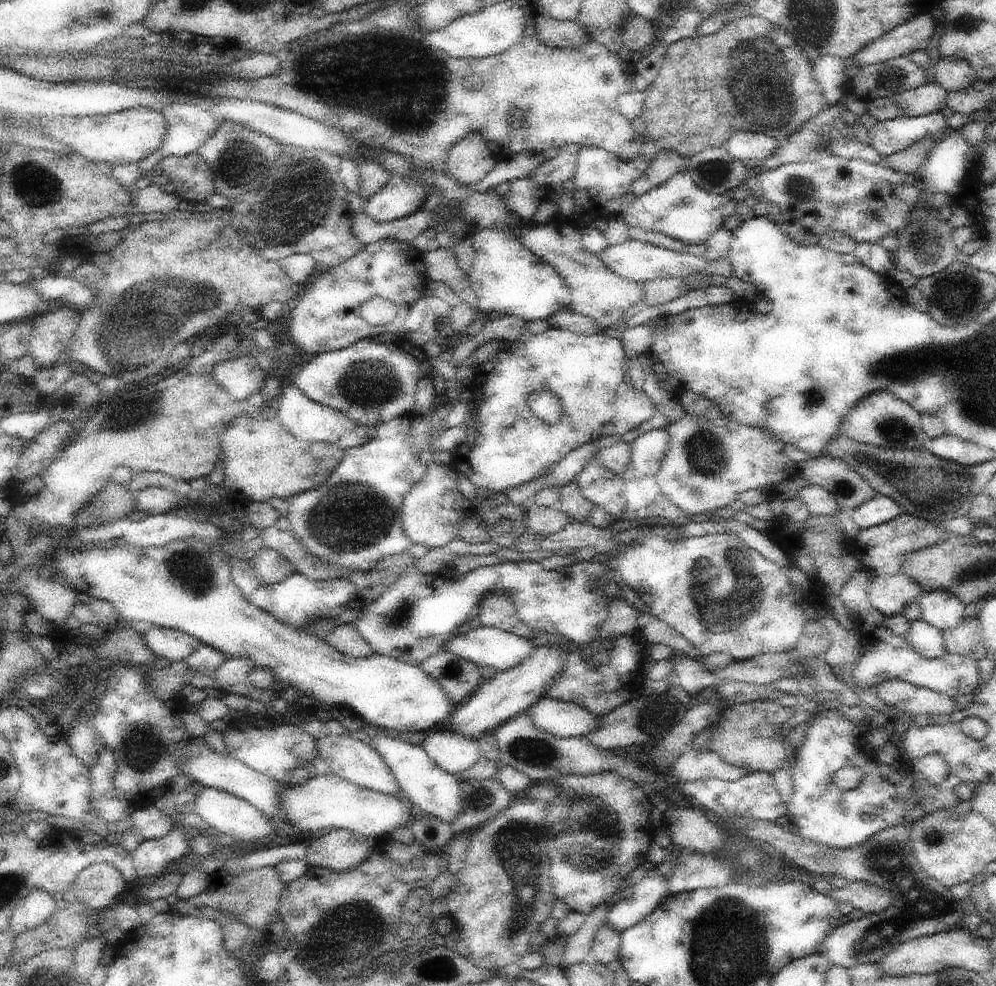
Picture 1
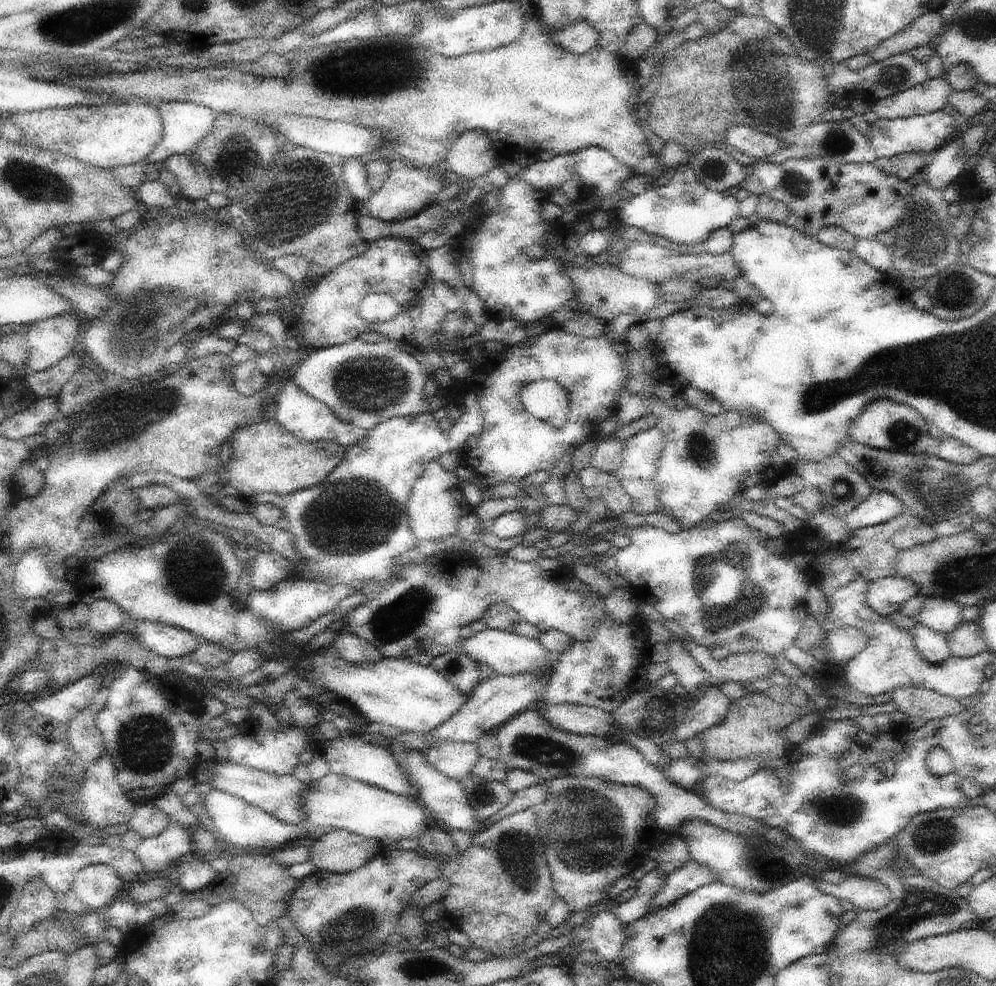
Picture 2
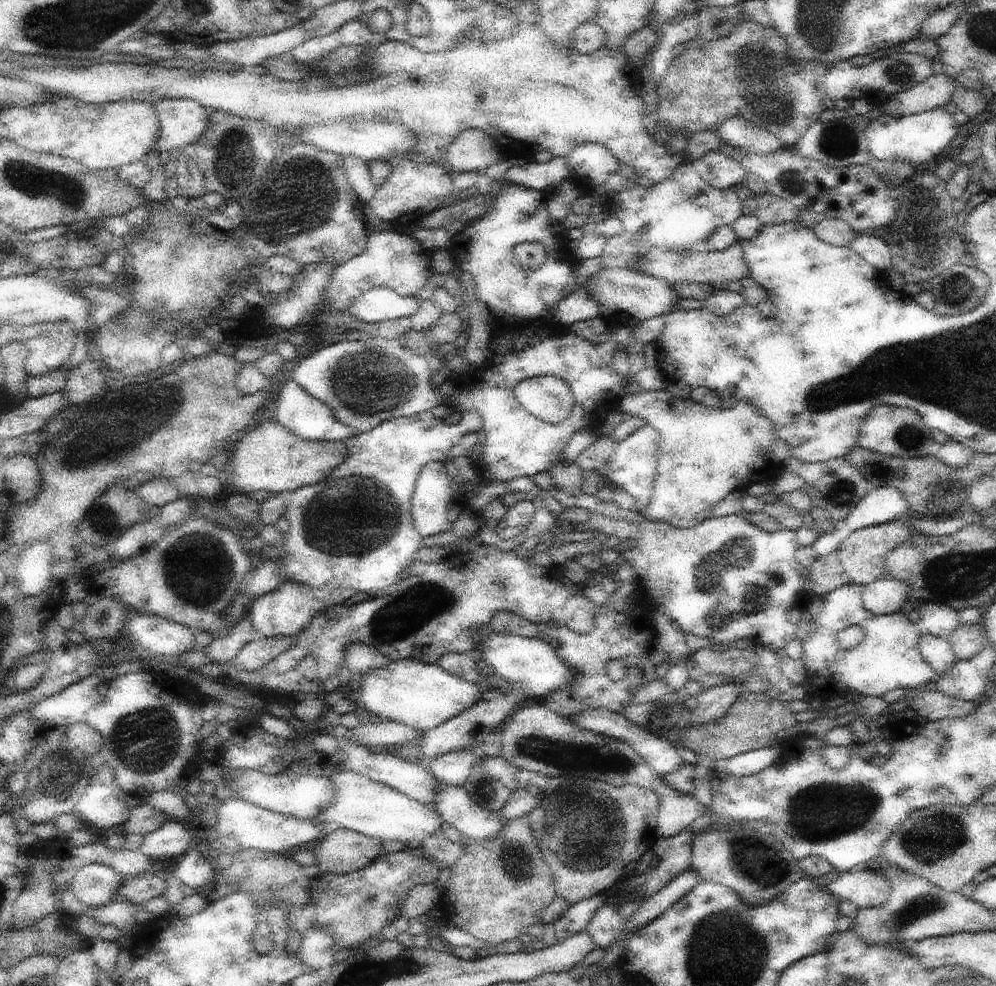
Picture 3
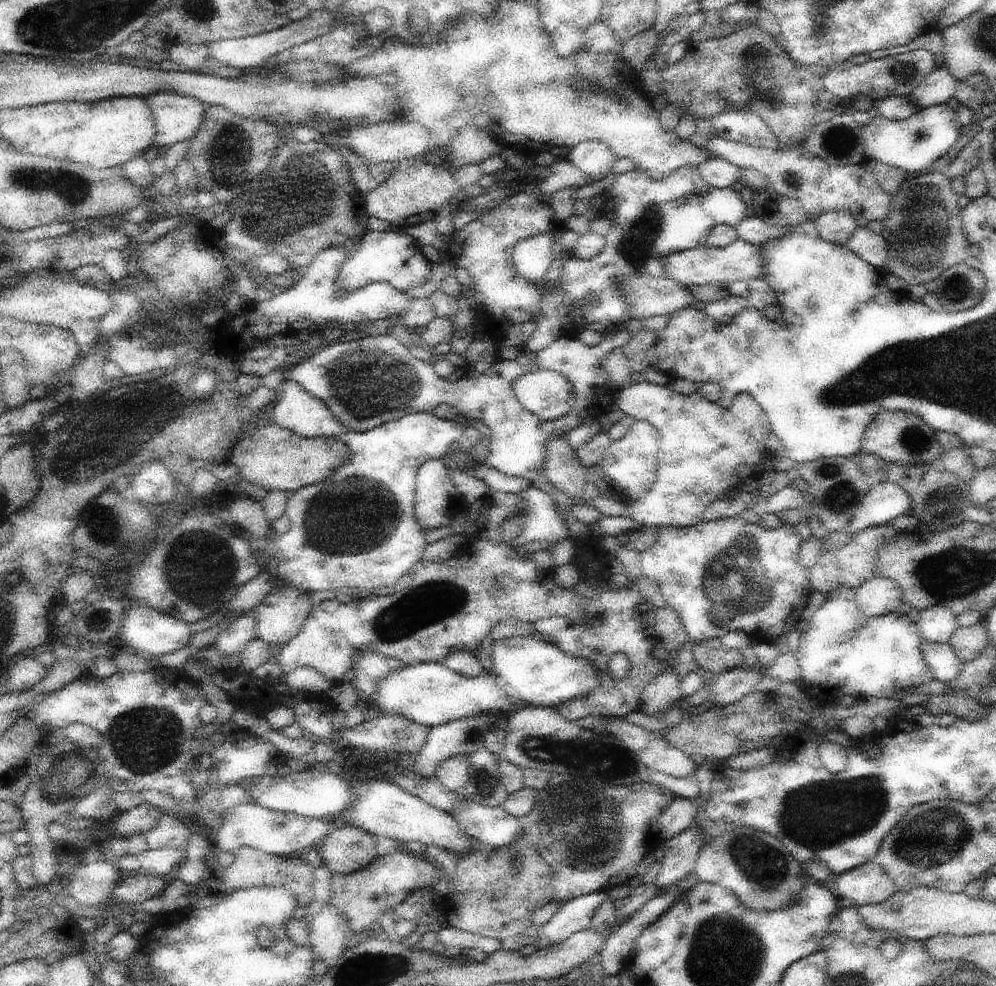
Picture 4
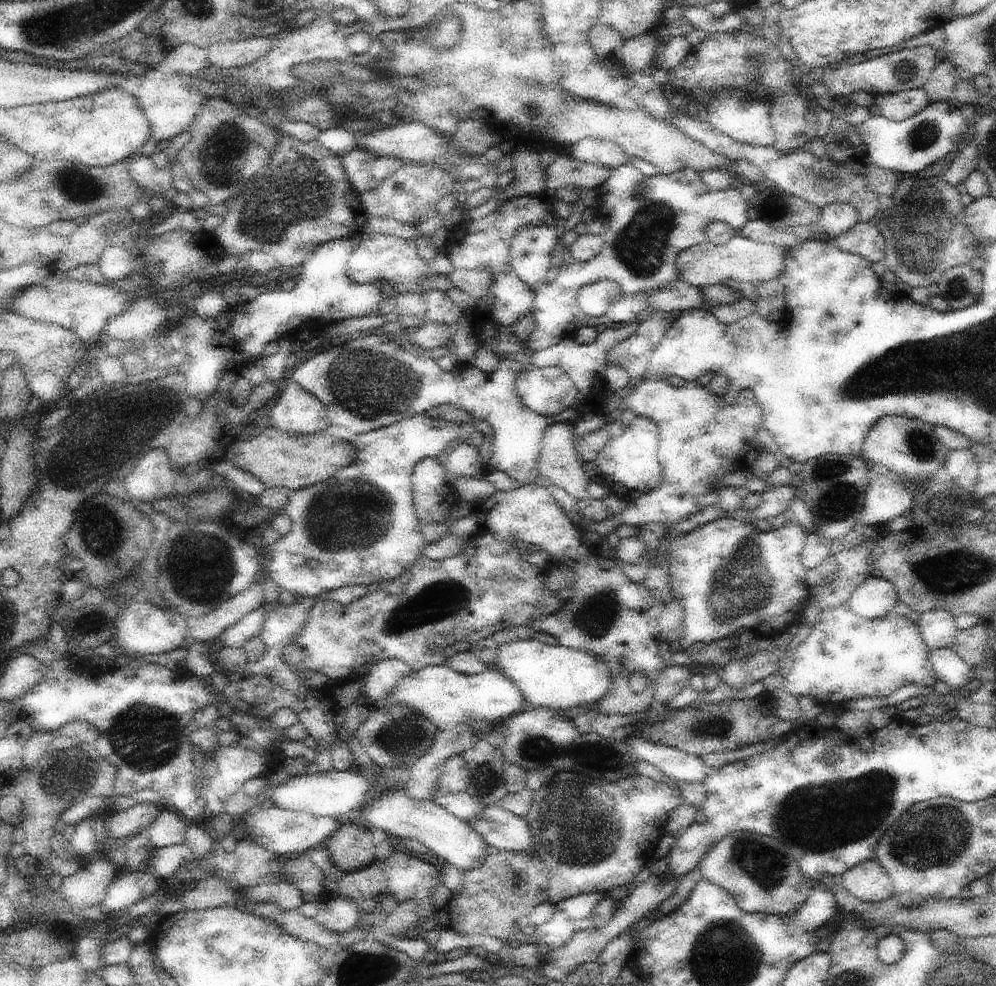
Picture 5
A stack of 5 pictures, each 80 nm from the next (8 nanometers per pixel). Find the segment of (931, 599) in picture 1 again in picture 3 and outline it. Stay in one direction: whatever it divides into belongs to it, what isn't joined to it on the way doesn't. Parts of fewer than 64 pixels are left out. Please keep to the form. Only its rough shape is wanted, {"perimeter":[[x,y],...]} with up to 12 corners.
{"perimeter":[[922,602],[919,634],[947,639],[961,625],[948,603]]}

